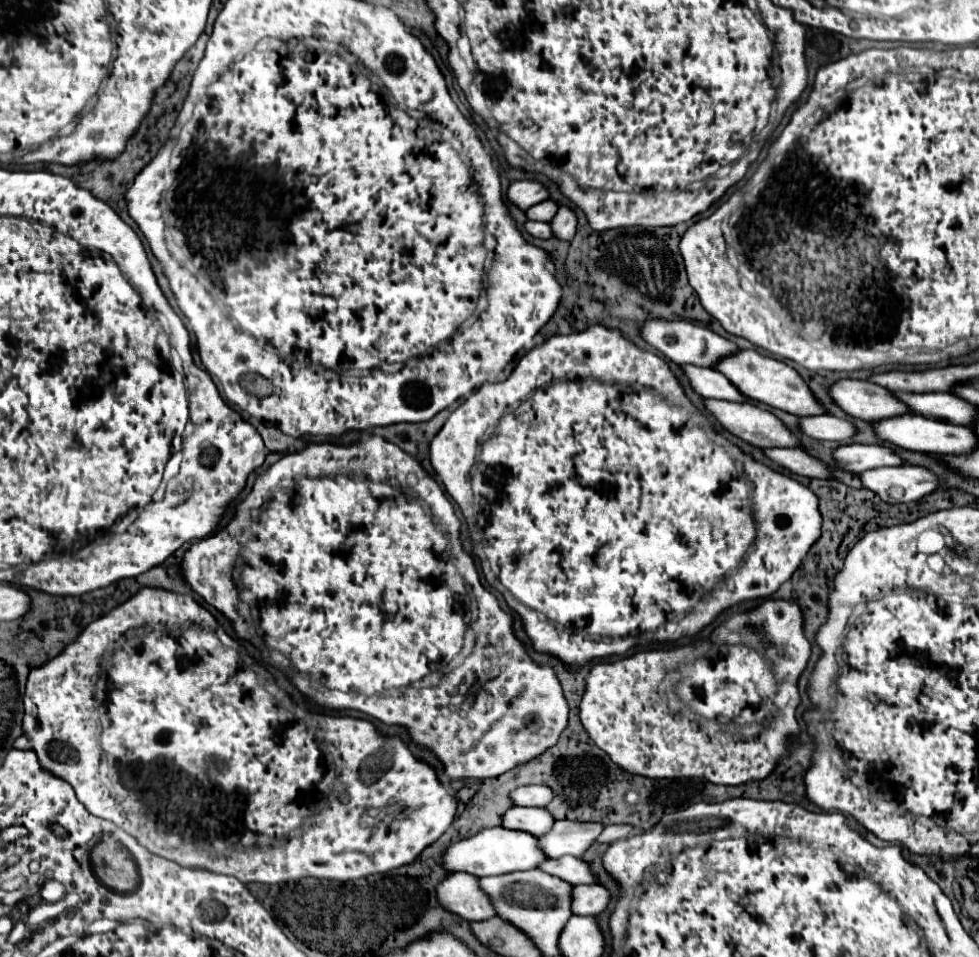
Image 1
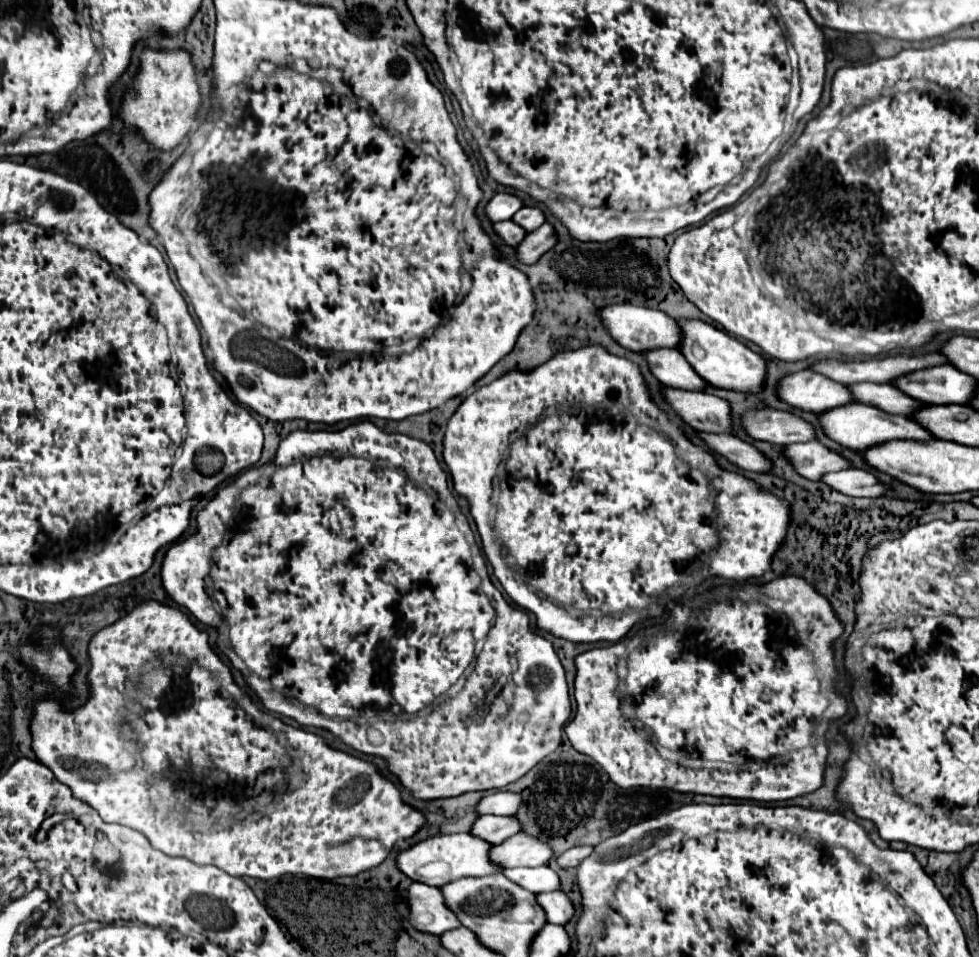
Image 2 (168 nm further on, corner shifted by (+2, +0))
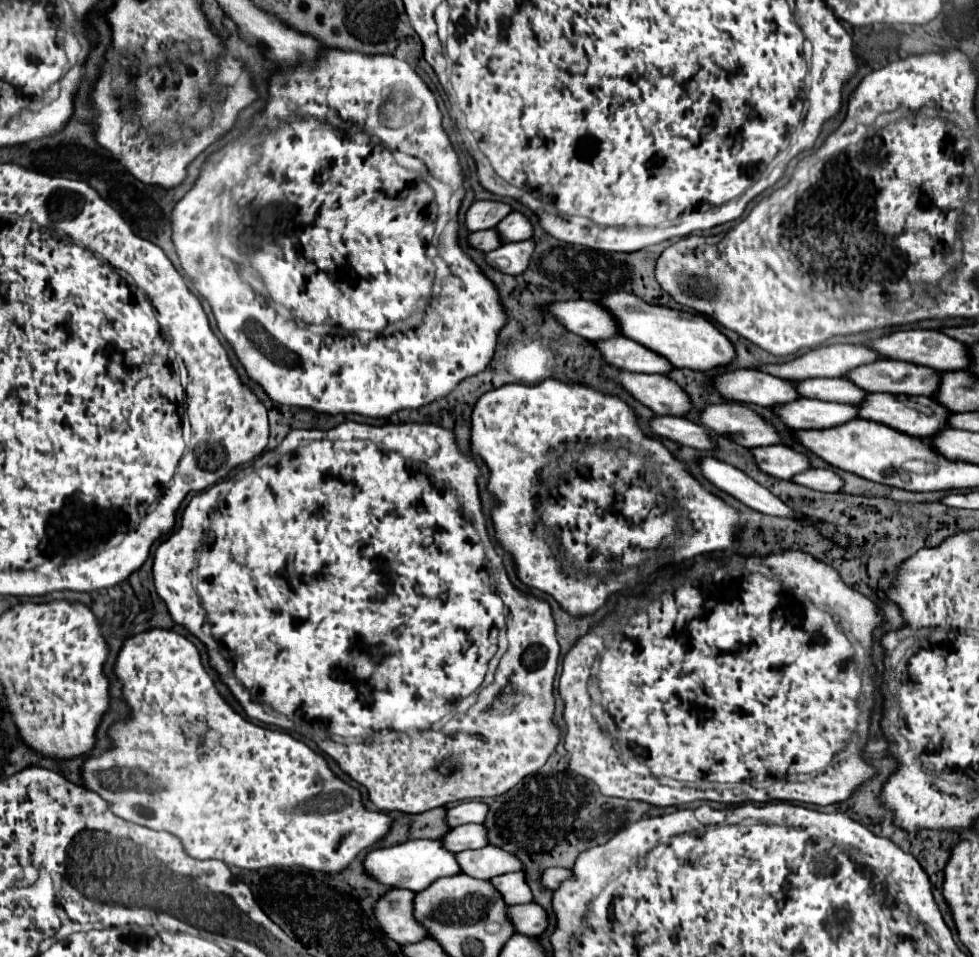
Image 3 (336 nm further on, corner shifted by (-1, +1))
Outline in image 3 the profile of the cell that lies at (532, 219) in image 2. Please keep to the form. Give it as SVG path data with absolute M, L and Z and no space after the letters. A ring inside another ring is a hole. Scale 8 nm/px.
M510 212L496 224L496 232L500 232L500 242L522 242L532 238L532 224L520 212Z

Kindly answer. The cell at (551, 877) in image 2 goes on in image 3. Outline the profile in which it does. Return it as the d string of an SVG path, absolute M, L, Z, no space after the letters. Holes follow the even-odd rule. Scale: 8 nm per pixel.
M508 872L502 876L496 876L490 880L492 886L496 886L496 890L500 890L504 902L508 902L508 906L514 904L524 904L532 900L532 892L524 880L522 872Z

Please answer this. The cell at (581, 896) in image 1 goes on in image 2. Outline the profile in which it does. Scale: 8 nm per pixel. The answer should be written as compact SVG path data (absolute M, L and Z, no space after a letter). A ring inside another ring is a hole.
M563 891L541 893L541 895L537 895L537 901L545 909L549 923L565 925L575 915L575 905L569 899L569 895L563 893Z

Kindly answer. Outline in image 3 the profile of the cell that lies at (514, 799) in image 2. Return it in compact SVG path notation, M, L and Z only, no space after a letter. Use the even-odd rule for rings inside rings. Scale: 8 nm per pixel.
M478 800L462 802L462 804L458 804L458 806L448 808L446 824L448 824L450 828L462 826L462 824L482 824L484 818L486 818L486 812L488 812L488 808L486 808L482 802L478 802Z

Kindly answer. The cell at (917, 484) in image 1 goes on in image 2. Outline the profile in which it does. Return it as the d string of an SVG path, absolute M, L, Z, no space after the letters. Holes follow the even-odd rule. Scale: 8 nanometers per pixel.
M847 469L823 475L821 481L825 481L829 487L853 495L853 497L885 497L893 491L893 487L885 487L871 471L867 469Z

